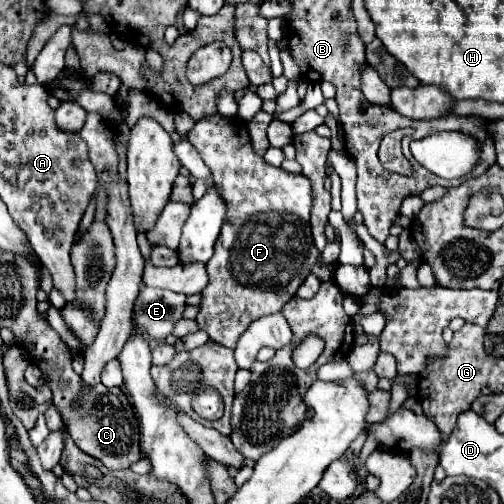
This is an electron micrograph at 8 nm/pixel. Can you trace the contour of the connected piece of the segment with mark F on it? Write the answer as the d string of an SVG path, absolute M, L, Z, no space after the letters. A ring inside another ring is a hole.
M221 114L205 116L187 134L187 140L193 144L193 148L201 154L205 164L211 168L215 184L221 196L227 200L227 220L215 244L215 254L207 262L209 284L201 292L203 298L197 322L213 342L235 348L241 332L253 320L279 312L283 304L291 296L295 296L297 288L307 278L311 266L319 258L319 250L313 244L311 226L309 226L309 212L313 206L311 180L307 180L307 176L303 174L283 172L283 168L265 164L263 158L253 152L245 122L239 116L233 118L225 118Z

